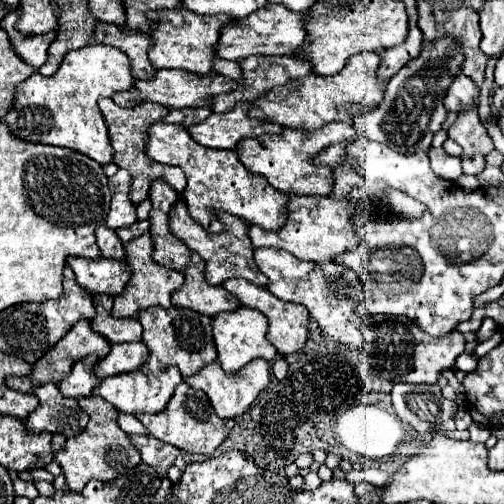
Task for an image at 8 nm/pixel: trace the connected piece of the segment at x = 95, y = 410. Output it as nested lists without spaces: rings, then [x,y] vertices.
[[[94,394],[80,398],[78,404],[90,416],[86,430],[74,438],[66,438],[66,436],[52,438],[54,460],[62,466],[66,484],[72,492],[82,492],[82,488],[90,480],[110,482],[116,476],[122,476],[122,470],[130,470],[140,464],[140,452],[132,446],[130,436],[126,432],[122,432],[122,428],[118,426],[118,408],[114,408],[112,404],[108,404],[106,400],[102,400],[100,396],[94,396]]]

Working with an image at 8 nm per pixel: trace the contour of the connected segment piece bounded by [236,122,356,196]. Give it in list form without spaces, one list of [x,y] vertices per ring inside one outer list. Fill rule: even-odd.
[[[332,122],[330,126],[322,126],[318,132],[302,132],[302,130],[284,128],[282,134],[262,134],[262,136],[244,140],[242,144],[238,144],[236,152],[242,164],[250,172],[266,176],[266,180],[282,192],[304,194],[304,196],[312,196],[312,194],[328,196],[334,190],[332,168],[318,166],[314,164],[314,160],[330,144],[352,140],[354,136],[356,136],[356,128],[354,124],[348,124],[348,122]]]

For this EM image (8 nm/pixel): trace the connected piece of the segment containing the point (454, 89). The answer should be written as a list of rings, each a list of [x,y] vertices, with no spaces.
[[[460,74],[460,76],[456,76],[456,82],[448,88],[446,98],[444,98],[444,106],[448,110],[460,114],[464,110],[474,108],[478,98],[480,98],[480,86],[472,78]]]

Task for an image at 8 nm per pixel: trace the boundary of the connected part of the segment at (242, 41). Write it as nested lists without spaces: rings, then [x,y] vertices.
[[[270,4],[270,8],[262,8],[262,12],[254,12],[246,20],[240,20],[238,26],[224,26],[222,40],[218,42],[218,56],[224,60],[244,60],[252,54],[268,54],[268,56],[290,56],[302,50],[308,40],[308,32],[304,28],[304,14],[290,12],[284,4]]]

